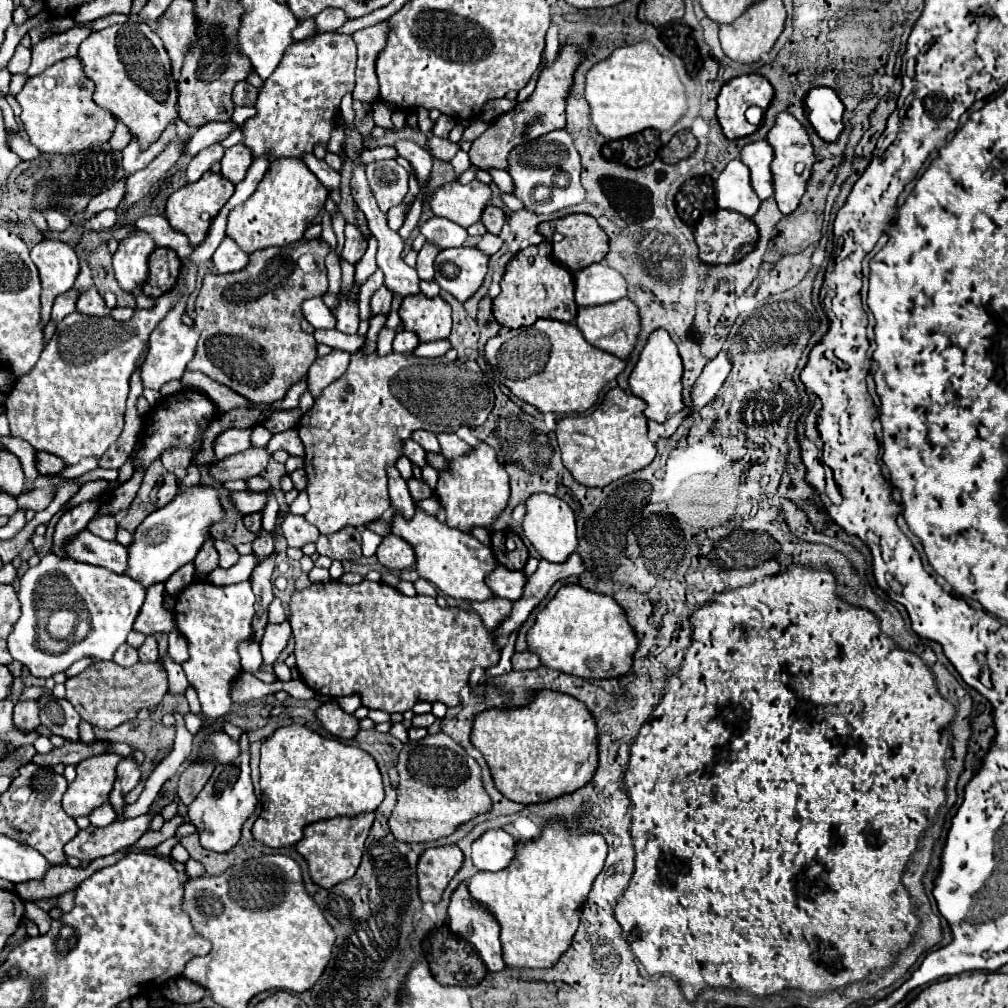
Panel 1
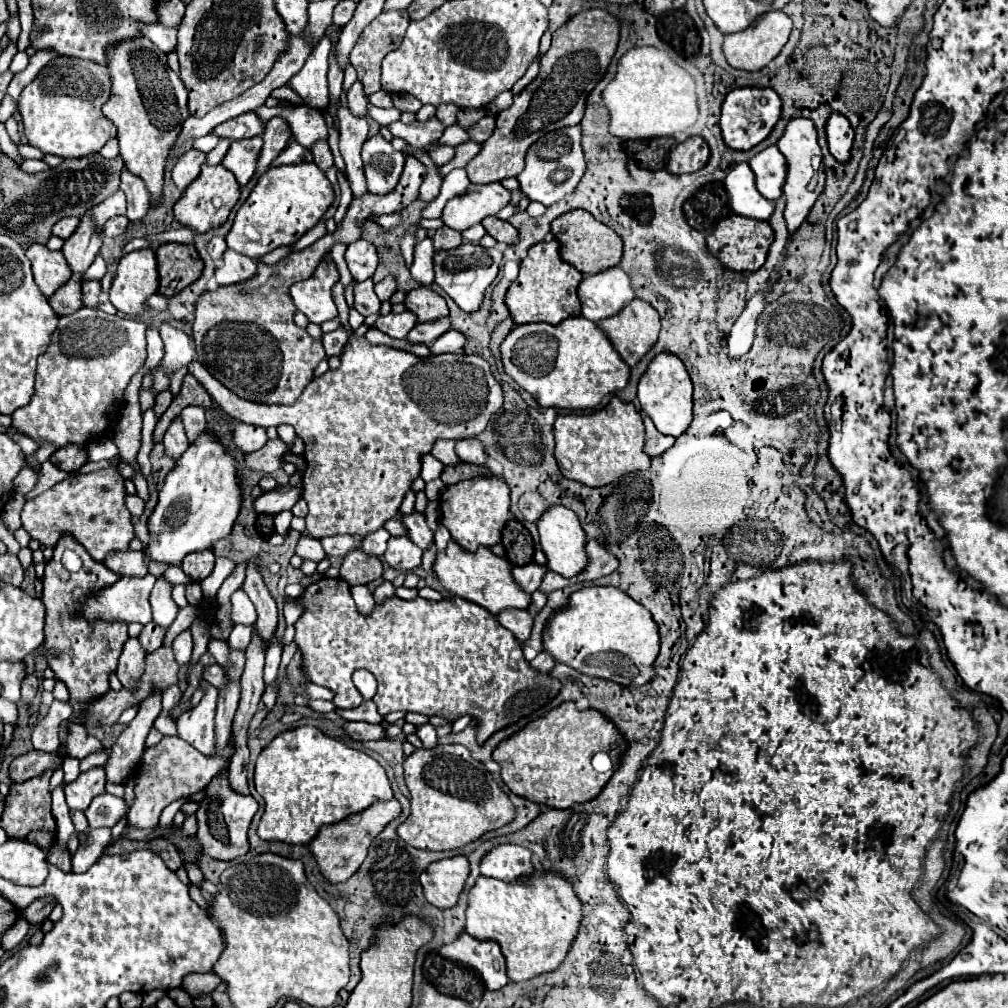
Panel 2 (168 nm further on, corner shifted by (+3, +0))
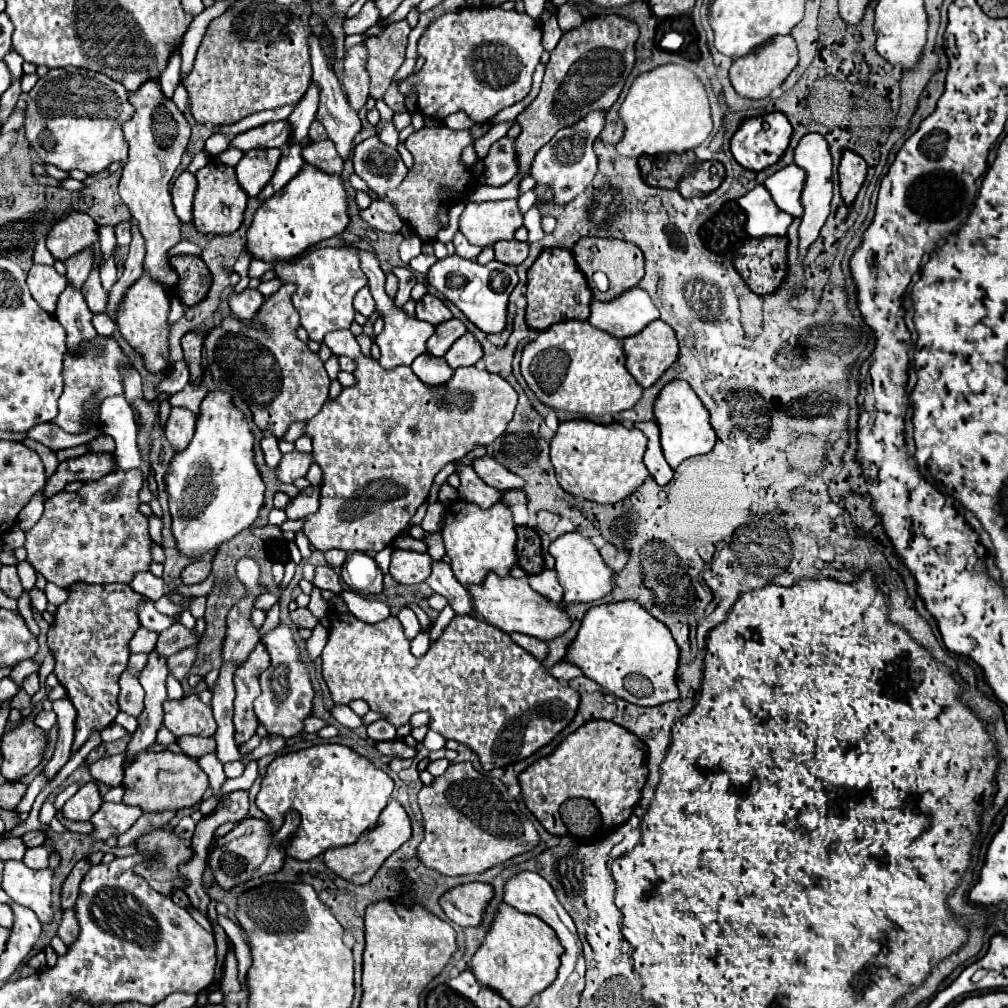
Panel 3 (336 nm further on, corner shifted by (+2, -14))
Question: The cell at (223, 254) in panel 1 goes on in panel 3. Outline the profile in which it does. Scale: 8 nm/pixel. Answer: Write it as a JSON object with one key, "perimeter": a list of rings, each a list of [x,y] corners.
{"perimeter":[[[248,288],[242,294],[230,296],[232,314],[250,328],[254,328],[254,324],[258,324],[258,320],[252,320],[252,318],[258,314],[262,302],[264,302],[264,296],[258,290],[248,290]]]}

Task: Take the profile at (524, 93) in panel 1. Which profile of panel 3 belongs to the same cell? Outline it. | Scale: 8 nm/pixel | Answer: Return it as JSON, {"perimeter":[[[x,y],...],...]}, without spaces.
{"perimeter":[[[556,6],[550,8],[550,18],[546,22],[542,22],[542,44],[548,52],[552,52],[562,36],[562,30],[558,28],[558,22],[556,22]]]}

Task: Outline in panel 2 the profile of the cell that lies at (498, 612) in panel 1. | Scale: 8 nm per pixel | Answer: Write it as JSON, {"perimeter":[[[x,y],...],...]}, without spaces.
{"perimeter":[[[505,610],[501,614],[497,614],[497,622],[507,628],[509,632],[513,632],[513,636],[517,640],[527,640],[529,632],[531,632],[531,624],[533,618],[527,614],[527,610]]]}

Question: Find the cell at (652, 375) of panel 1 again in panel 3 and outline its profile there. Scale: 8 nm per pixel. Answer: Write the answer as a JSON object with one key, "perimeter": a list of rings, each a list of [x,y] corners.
{"perimeter":[[[674,380],[668,386],[664,386],[660,396],[656,398],[654,416],[658,418],[658,426],[660,426],[660,440],[662,440],[664,458],[672,470],[676,470],[684,460],[688,460],[692,456],[710,452],[716,444],[716,432],[710,426],[708,410],[700,402],[700,398],[694,394],[690,384],[684,380]]]}

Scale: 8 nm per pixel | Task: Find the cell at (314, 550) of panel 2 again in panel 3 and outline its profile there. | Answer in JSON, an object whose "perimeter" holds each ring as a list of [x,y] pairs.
{"perimeter":[[[318,566],[318,568],[316,568],[314,586],[320,588],[320,590],[330,590],[330,592],[334,592],[334,594],[340,594],[340,592],[342,592],[340,578],[338,578],[338,574],[336,574],[330,566]]]}

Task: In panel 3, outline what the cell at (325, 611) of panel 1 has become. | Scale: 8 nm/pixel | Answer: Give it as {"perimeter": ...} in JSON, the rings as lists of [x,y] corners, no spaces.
{"perimeter":[[[330,610],[330,620],[332,628],[322,652],[322,674],[336,704],[366,700],[370,710],[386,714],[396,728],[406,724],[410,716],[420,710],[430,712],[430,728],[444,738],[456,740],[474,750],[486,772],[530,758],[534,752],[550,744],[578,712],[580,696],[574,688],[564,686],[550,676],[542,662],[514,644],[506,632],[500,632],[476,616],[454,616],[422,658],[412,656],[410,640],[404,636],[402,626],[394,616],[376,624],[366,624],[352,614],[336,614]]]}

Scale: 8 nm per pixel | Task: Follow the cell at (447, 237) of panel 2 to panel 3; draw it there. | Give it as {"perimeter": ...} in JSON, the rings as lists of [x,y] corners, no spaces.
{"perimeter":[[[456,232],[456,236],[454,236],[454,248],[456,248],[458,256],[470,258],[470,260],[474,260],[482,252],[482,248],[480,246],[472,246],[462,232]]]}

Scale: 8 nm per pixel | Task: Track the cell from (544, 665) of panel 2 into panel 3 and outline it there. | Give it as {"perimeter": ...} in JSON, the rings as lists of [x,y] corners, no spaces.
{"perimeter":[[[568,662],[556,664],[550,672],[552,672],[552,676],[558,678],[560,682],[568,682],[568,680],[572,680],[572,678],[576,678],[576,676],[582,676],[582,670],[580,670],[578,666],[574,666],[574,664],[568,664]]]}

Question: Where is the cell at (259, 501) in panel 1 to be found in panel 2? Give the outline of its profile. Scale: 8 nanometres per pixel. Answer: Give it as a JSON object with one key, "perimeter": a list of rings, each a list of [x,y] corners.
{"perimeter":[[[283,486],[283,488],[275,488],[271,492],[263,492],[261,496],[257,496],[253,500],[253,508],[255,512],[263,512],[263,514],[279,514],[281,510],[291,510],[293,504],[299,500],[301,496],[301,486],[295,486],[295,488],[289,488],[289,486]]]}

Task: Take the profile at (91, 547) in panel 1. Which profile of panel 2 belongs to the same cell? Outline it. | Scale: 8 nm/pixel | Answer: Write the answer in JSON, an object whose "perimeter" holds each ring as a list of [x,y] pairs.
{"perimeter":[[[133,550],[109,554],[109,558],[105,558],[103,564],[119,576],[145,576],[147,574],[145,556],[141,552],[133,552]]]}

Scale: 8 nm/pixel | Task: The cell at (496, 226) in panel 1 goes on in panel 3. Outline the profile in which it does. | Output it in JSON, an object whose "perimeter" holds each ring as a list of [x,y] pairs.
{"perimeter":[[[510,240],[510,242],[496,242],[494,244],[494,252],[496,252],[496,260],[502,264],[512,264],[518,266],[526,260],[528,256],[528,244],[526,242],[518,242],[518,240]]]}

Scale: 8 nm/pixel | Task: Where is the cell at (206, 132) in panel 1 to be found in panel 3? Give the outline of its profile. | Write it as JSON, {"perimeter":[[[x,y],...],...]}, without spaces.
{"perimeter":[[[268,122],[234,136],[232,146],[244,152],[252,148],[282,148],[290,142],[290,126],[284,122]]]}

